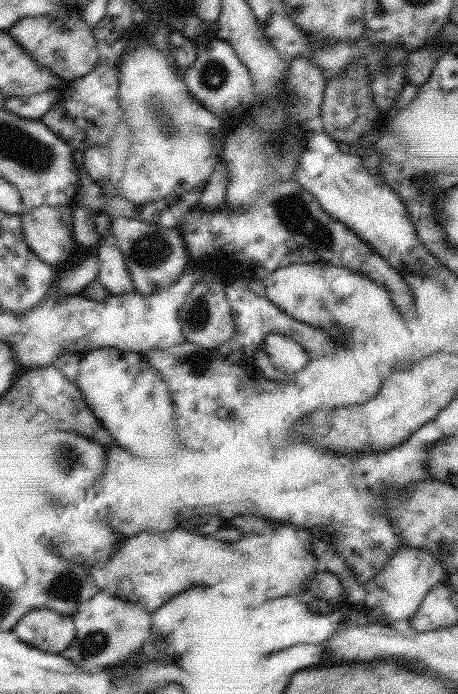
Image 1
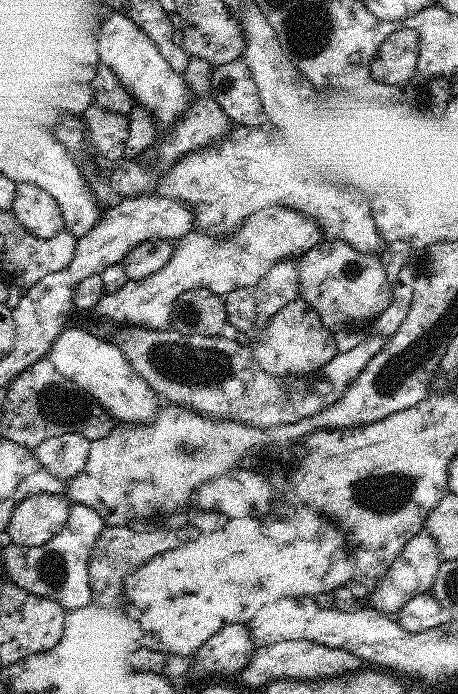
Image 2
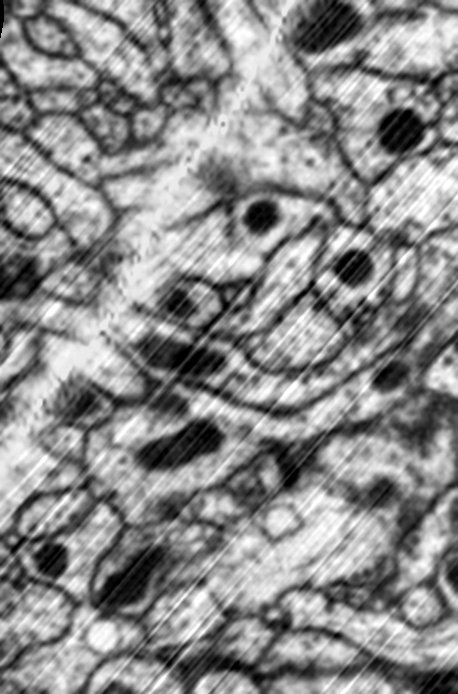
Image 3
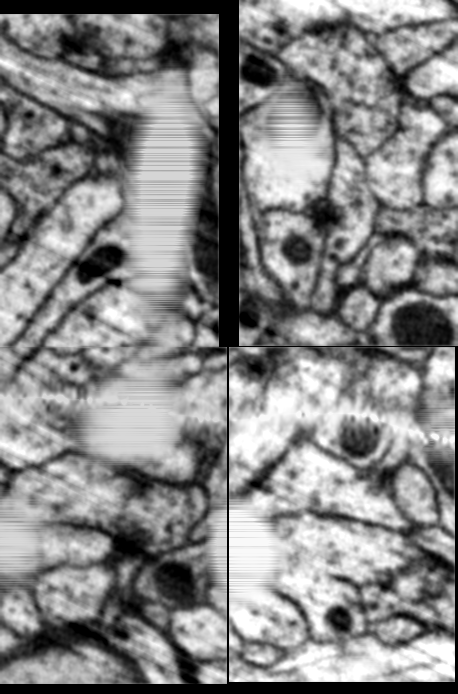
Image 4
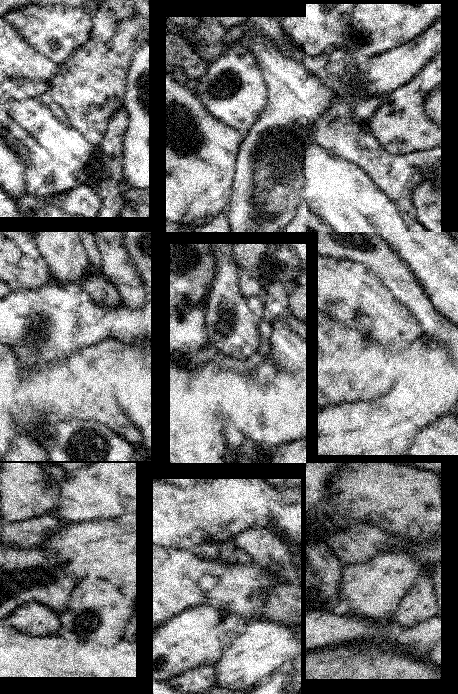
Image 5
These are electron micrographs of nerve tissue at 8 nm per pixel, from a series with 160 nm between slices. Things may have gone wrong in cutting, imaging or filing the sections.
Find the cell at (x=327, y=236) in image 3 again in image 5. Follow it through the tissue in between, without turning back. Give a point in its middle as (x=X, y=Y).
(x=348, y=291)

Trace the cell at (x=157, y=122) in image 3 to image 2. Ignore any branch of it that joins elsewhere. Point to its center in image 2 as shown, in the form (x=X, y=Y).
(x=143, y=129)

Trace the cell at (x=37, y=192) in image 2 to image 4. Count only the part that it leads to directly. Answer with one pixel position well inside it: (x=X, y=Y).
(x=390, y=267)

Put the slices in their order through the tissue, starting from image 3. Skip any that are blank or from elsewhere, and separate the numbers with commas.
3, 2, 1, 5, 4

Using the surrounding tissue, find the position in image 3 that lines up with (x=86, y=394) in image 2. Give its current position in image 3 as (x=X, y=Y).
(x=88, y=386)

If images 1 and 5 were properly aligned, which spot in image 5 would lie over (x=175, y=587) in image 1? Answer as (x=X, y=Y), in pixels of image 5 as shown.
(x=169, y=608)

